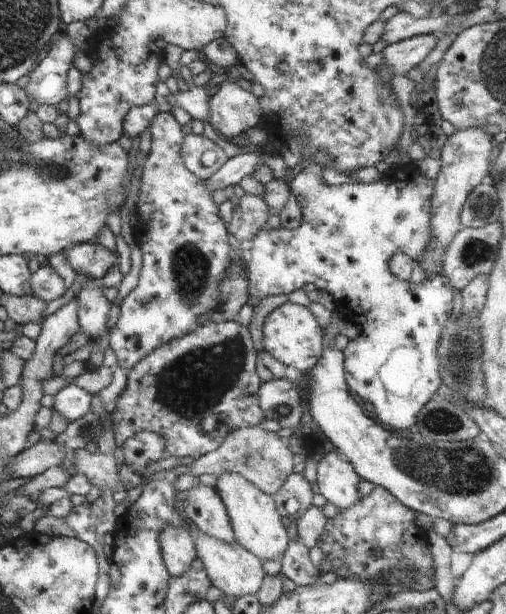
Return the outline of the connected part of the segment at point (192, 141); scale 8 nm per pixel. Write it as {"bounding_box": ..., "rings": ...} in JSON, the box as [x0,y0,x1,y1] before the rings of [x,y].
{"bounding_box":[181,134,228,179],"rings":[[[187,134],[181,155],[185,167],[199,179],[209,179],[228,160],[223,150],[204,134]]]}

